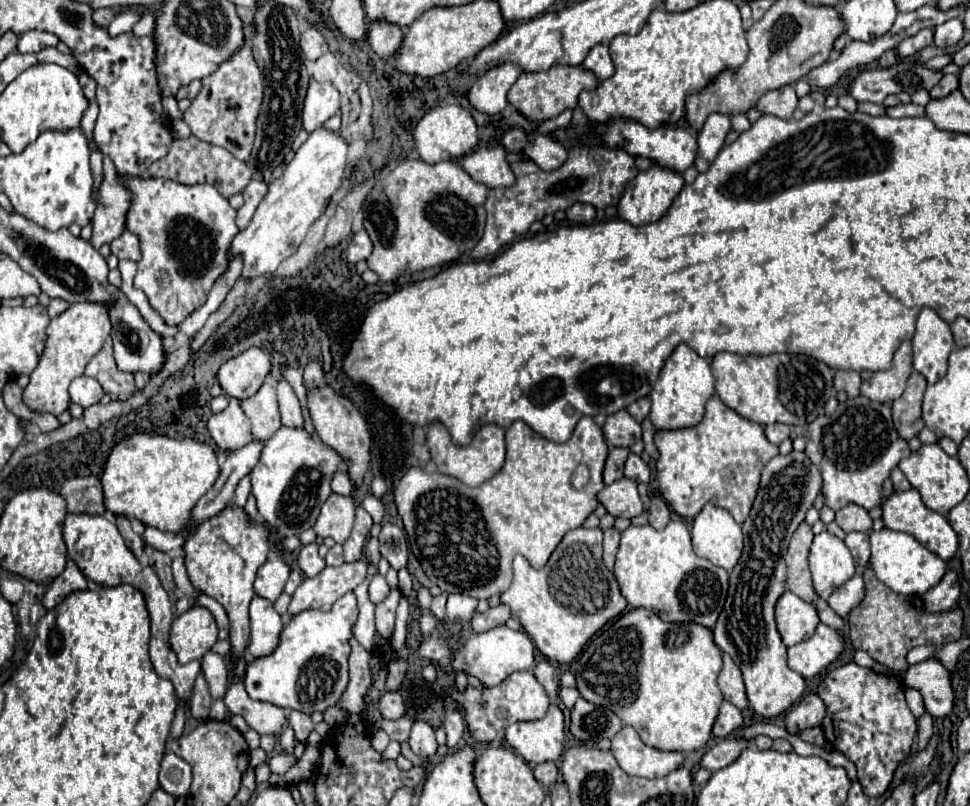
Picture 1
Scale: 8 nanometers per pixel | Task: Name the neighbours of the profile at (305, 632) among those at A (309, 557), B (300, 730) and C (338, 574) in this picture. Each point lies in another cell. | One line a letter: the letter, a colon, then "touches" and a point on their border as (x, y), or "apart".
A: apart
B: touches (300, 711)
C: touches (320, 609)

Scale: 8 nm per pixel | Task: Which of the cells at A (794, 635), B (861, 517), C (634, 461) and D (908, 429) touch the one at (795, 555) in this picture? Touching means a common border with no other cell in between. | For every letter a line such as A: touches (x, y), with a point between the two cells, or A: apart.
A: touches (799, 596)
B: apart
C: apart
D: apart

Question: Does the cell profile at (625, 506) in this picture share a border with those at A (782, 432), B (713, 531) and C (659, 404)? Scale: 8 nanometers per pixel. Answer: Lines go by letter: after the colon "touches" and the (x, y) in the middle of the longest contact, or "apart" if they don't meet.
A: apart
B: apart
C: apart

